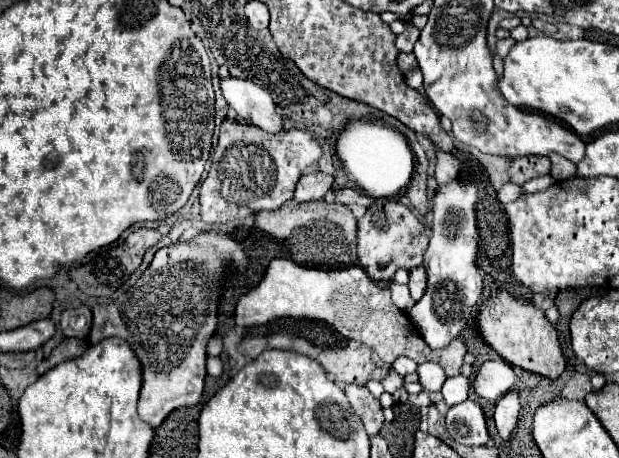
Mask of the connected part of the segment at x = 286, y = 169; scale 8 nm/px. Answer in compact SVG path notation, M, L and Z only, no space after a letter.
M224 121L220 127L218 145L214 149L212 165L208 171L208 177L200 185L200 207L202 207L202 219L208 225L220 225L234 219L244 219L252 213L258 213L262 209L278 209L286 201L292 199L296 183L302 175L302 171L309 165L314 165L322 157L322 145L318 139L306 131L306 129L284 129L278 135L270 135L254 125L234 125L234 121Z

